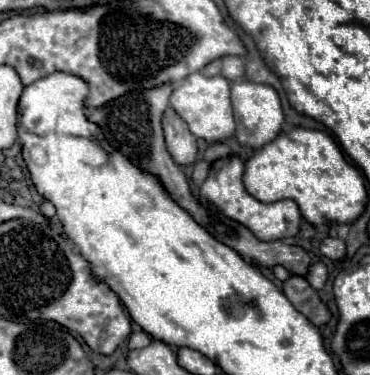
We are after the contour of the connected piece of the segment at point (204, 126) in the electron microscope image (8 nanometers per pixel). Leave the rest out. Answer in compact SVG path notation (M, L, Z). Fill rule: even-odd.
M203 73L187 75L171 95L171 107L183 117L195 137L209 143L227 141L235 133L235 119L231 109L231 83L225 77L205 77Z

